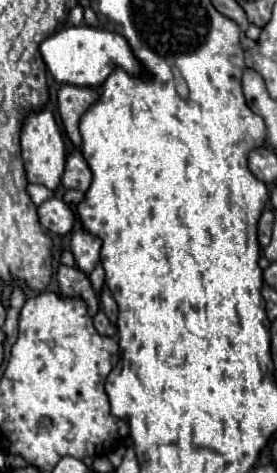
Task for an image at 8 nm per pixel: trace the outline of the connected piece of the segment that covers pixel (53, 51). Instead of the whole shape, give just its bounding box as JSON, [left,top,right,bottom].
[39,24,141,86]

